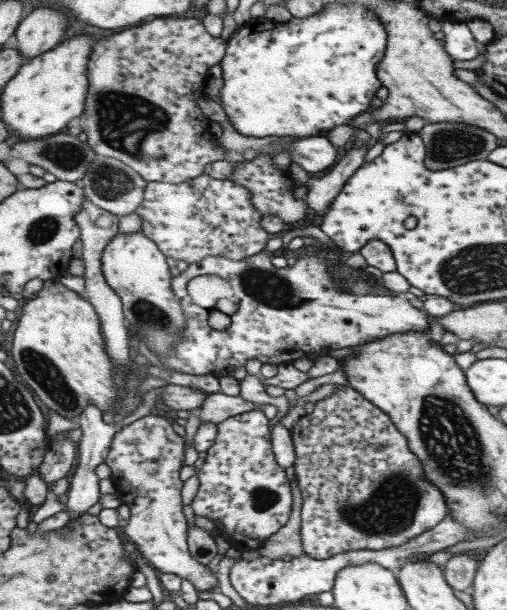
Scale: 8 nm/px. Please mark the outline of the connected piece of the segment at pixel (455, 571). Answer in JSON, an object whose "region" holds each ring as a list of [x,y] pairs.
{"region":[[[470,552],[454,554],[446,563],[444,579],[454,592],[466,591],[473,585],[478,566],[479,561]]]}

